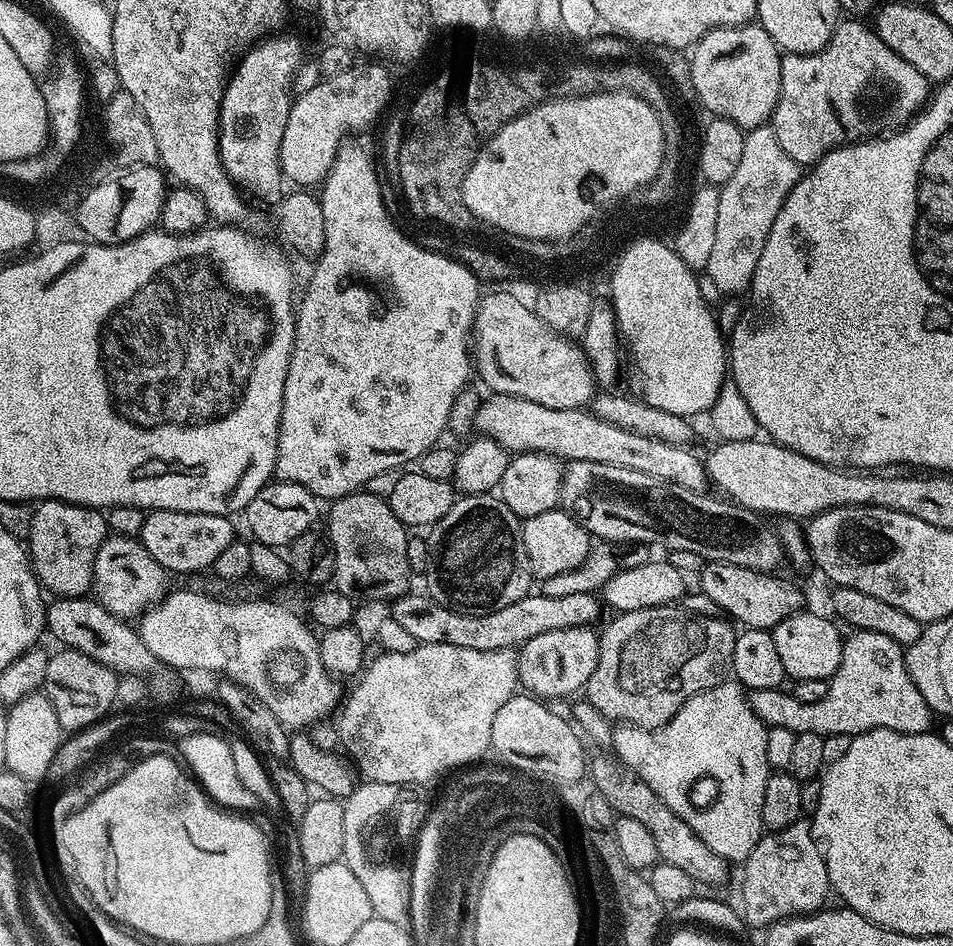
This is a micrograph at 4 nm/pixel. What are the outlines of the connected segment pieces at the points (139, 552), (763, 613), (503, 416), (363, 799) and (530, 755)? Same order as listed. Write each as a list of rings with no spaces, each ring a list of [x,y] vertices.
[[[109,535],[98,550],[98,558],[94,558],[92,583],[95,599],[103,608],[110,610],[110,614],[121,618],[139,617],[153,604],[163,600],[166,595],[164,579],[166,573],[162,565],[135,536]]]
[[[708,562],[701,567],[698,579],[699,591],[704,592],[725,617],[731,618],[745,629],[774,629],[778,622],[790,618],[805,607],[803,594],[790,581],[783,580],[780,574],[755,572],[746,566]]]
[[[492,394],[489,397],[481,403],[477,412],[476,428],[498,441],[509,453],[546,452],[564,462],[577,460],[580,464],[625,468],[628,472],[637,472],[640,478],[695,492],[704,492],[704,484],[709,483],[705,461],[701,457],[699,460],[691,452],[691,447],[646,438],[642,434],[634,434],[634,430],[622,430],[622,426],[614,426],[614,422],[606,422],[584,408],[550,410],[546,406],[538,406],[538,402],[517,396]]]
[[[386,782],[357,783],[353,793],[343,801],[346,814],[346,842],[342,862],[354,870],[370,898],[373,916],[393,926],[409,927],[411,918],[411,872],[413,849],[420,827],[429,811],[419,787]]]
[[[531,694],[512,696],[494,717],[496,746],[515,764],[535,768],[557,782],[585,779],[586,755],[577,729],[567,719],[547,708],[543,699]]]

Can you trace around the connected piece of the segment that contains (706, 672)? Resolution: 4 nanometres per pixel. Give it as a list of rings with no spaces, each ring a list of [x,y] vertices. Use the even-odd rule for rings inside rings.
[[[665,606],[663,608],[647,608],[646,610],[630,610],[613,615],[611,618],[613,620],[605,626],[604,632],[602,628],[599,633],[598,666],[594,666],[594,674],[590,674],[586,685],[586,699],[596,706],[609,722],[634,724],[638,728],[661,728],[666,722],[670,722],[670,718],[674,718],[674,714],[678,714],[678,710],[691,696],[697,696],[698,693],[705,692],[708,688],[723,684],[729,675],[738,632],[727,619],[721,618],[719,615],[698,616],[693,612],[684,611],[680,606]]]

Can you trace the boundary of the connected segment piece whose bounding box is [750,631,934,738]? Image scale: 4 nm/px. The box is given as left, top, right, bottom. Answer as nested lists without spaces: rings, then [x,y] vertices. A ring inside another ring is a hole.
[[[857,631],[854,637],[856,640],[850,640],[850,638],[844,640],[842,662],[836,673],[831,676],[826,698],[822,698],[822,702],[810,702],[809,704],[798,702],[792,699],[791,691],[785,690],[783,687],[753,691],[750,696],[752,708],[762,723],[768,728],[786,727],[787,730],[794,733],[809,732],[825,738],[831,738],[831,736],[851,738],[879,728],[898,730],[906,734],[929,731],[933,727],[934,713],[928,707],[926,698],[922,698],[918,686],[914,686],[914,682],[910,678],[904,661],[905,649],[894,639],[876,632]]]

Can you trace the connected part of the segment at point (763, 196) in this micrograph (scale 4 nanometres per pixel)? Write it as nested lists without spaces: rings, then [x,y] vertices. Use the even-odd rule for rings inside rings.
[[[771,126],[747,129],[744,133],[742,159],[738,170],[720,188],[718,198],[718,231],[714,234],[714,247],[707,271],[714,277],[721,294],[747,293],[752,287],[752,275],[762,255],[762,246],[770,238],[770,226],[782,210],[782,202],[794,190],[802,175],[802,166],[782,150]]]

